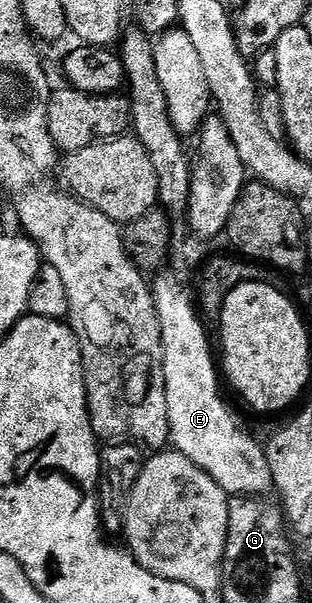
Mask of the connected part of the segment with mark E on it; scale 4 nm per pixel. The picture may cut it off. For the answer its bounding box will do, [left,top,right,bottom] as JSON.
[153,274,273,497]

